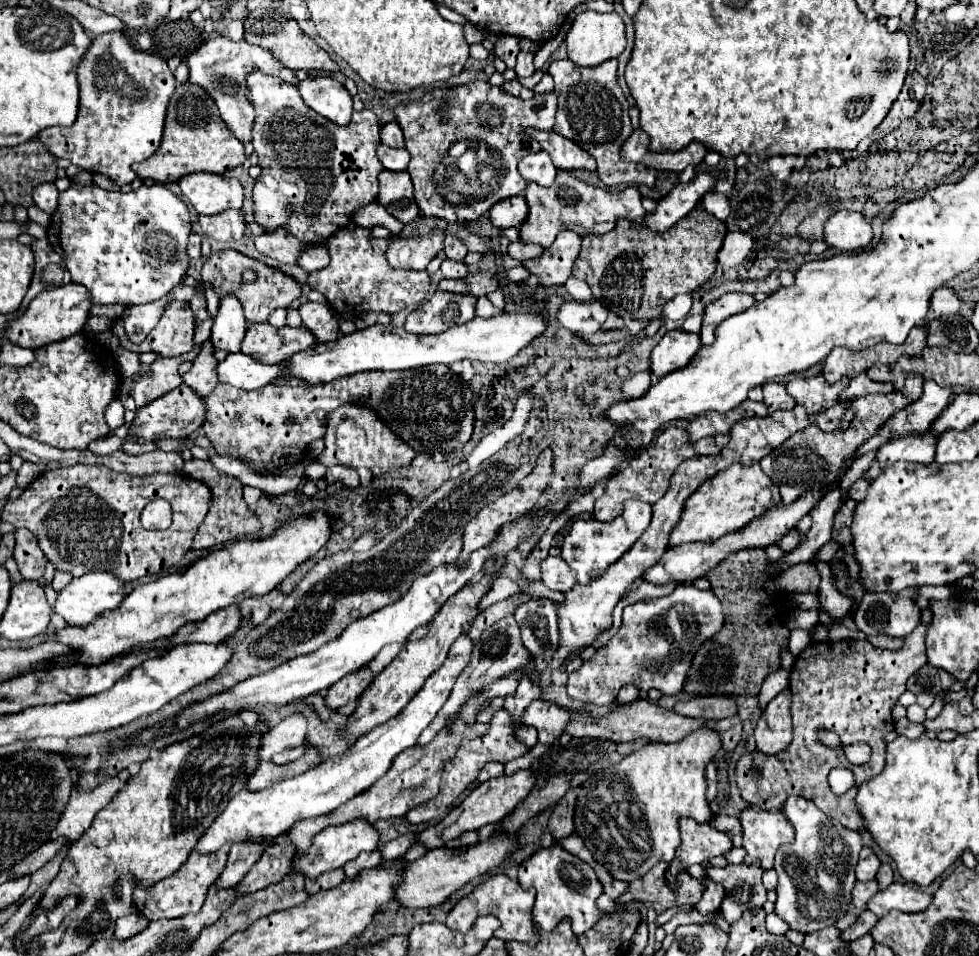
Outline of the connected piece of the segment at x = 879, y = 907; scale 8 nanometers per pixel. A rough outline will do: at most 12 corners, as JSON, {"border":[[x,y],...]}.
{"border":[[892,882],[868,902],[878,918],[890,910],[922,912],[932,896]]}

